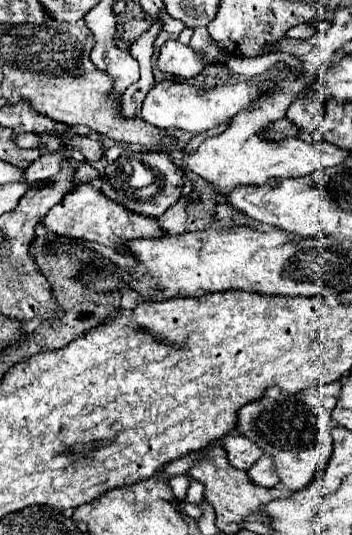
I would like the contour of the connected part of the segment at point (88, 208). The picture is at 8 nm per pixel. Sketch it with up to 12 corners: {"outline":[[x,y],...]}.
{"outline":[[79,186],[41,224],[55,234],[129,254],[127,242],[161,238],[139,216]]}

